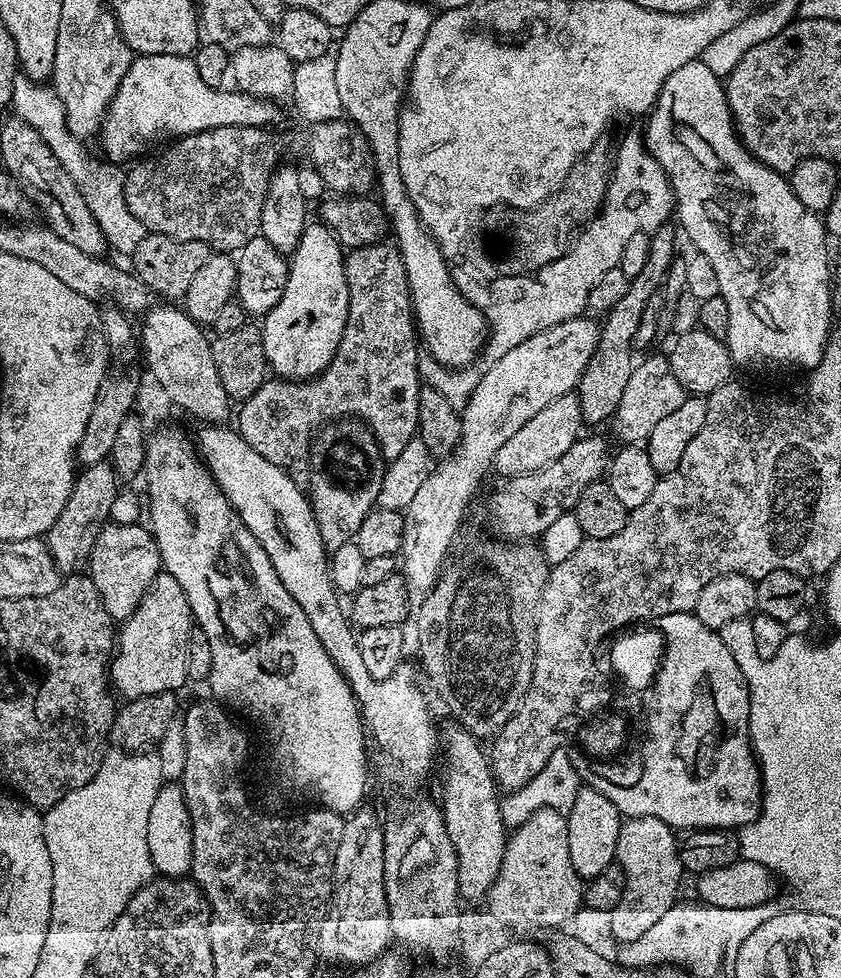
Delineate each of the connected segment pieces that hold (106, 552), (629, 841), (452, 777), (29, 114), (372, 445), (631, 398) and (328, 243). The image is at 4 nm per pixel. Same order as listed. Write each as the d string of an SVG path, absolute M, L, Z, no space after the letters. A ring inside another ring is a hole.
M105 523L96 533L92 552L86 558L86 572L92 577L104 608L113 621L123 622L142 602L146 590L162 570L156 539L143 523Z
M633 816L621 823L615 863L624 874L624 893L607 920L613 938L625 945L634 942L634 938L642 938L677 903L676 891L686 873L680 865L677 833L666 822L649 816Z
M447 723L438 728L438 748L442 756L444 752L444 825L450 842L454 842L454 854L458 854L461 897L465 901L483 901L494 878L498 878L504 857L506 827L500 809L502 796L489 757L485 749L484 752L480 749L483 748L481 741L460 724Z
M17 74L14 78L10 108L15 119L26 122L26 126L32 126L42 136L42 142L46 142L46 146L54 150L54 158L58 158L58 162L66 166L66 174L70 174L78 190L82 190L82 198L86 198L86 206L90 206L90 214L94 214L102 230L105 245L111 251L113 248L114 251L121 252L124 258L131 257L132 252L138 250L138 242L142 242L146 230L142 222L134 218L130 206L126 204L124 172L111 162L102 164L88 158L84 150L85 145L77 140L76 136L70 134L62 102L47 83Z
M344 418L333 423L329 428L332 429L321 440L319 437L318 443L311 449L311 471L307 473L306 480L312 483L310 499L312 513L318 522L318 534L322 534L324 547L333 550L344 543L355 541L358 526L362 526L364 519L372 513L373 508L377 507L379 491L382 490L386 461L372 431L370 431L367 424L359 419Z
M667 355L648 356L641 364L639 361L633 367L630 374L630 382L626 382L626 390L622 394L622 402L618 402L618 410L612 416L610 427L616 431L616 436L620 439L620 442L624 444L640 444L647 441L650 430L654 430L654 426L658 426L658 422L662 422L662 418L666 418L666 414L671 414L673 410L678 410L678 406L682 406L685 398L685 390L678 382L678 378L674 378Z
M323 222L305 224L302 238L298 238L298 246L290 253L286 290L282 290L282 298L278 302L278 306L274 306L274 310L270 310L262 317L262 327L260 328L262 346L268 359L269 369L277 377L303 382L319 376L330 366L330 362L338 350L338 342L342 342L342 330L346 330L348 287L344 269L345 255L345 249L340 241Z

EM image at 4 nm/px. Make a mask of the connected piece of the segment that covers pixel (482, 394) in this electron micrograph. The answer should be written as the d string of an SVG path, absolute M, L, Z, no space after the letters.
M587 315L576 316L526 338L526 342L514 346L514 350L509 350L490 366L477 388L469 394L460 418L460 441L451 454L439 461L440 468L431 469L403 513L404 537L398 556L402 561L404 583L413 597L423 598L432 591L449 559L448 551L464 520L468 502L484 475L493 471L498 449L522 425L530 422L538 410L550 406L554 398L576 391L586 362L590 362L600 338L601 325L588 319Z

